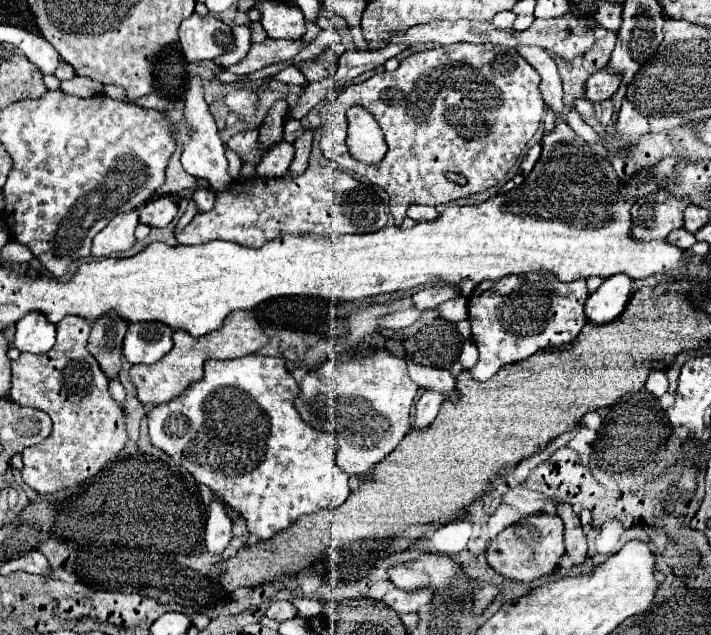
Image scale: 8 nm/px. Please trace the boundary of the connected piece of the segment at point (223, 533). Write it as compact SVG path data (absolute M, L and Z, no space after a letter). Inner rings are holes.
M221 499L213 501L209 507L209 519L207 519L207 533L205 533L205 547L209 553L223 553L223 549L233 539L231 535L231 519L225 513L227 507L221 503Z

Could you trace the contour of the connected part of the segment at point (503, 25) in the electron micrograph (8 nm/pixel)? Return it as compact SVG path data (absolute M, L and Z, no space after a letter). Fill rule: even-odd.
M513 11L497 13L495 19L493 19L493 23L495 23L499 29L503 29L503 31L513 31L513 29L511 29L511 23L513 23L513 21L515 21L515 13L513 13Z

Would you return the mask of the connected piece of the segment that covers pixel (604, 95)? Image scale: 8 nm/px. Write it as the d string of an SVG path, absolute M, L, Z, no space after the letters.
M601 69L587 79L585 99L593 101L593 103L611 99L611 95L619 89L619 85L621 85L621 75L615 75L611 69Z

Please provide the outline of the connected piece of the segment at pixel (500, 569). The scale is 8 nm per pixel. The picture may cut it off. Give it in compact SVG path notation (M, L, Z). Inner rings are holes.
M531 515L519 523L501 531L487 547L487 563L503 577L513 581L535 581L541 575L549 575L557 569L563 555L563 521L557 515ZM551 531L561 533L555 541L549 537Z

